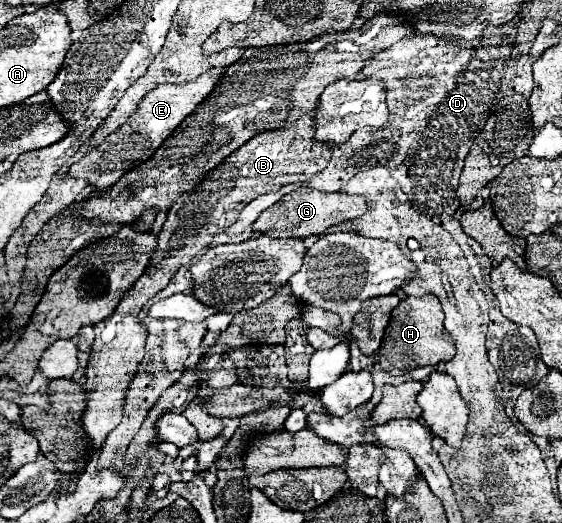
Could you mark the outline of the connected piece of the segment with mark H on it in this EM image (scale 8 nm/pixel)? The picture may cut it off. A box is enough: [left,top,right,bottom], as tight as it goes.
[378,294,456,376]

